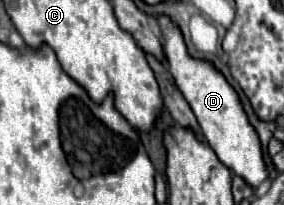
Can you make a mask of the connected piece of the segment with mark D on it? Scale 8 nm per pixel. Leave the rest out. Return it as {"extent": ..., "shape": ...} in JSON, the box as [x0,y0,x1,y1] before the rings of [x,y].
{"extent":[157,17,267,189],"shape":[[[159,17],[157,21],[159,21],[161,33],[165,37],[163,51],[167,57],[169,71],[175,77],[175,83],[181,89],[181,93],[185,95],[187,103],[191,105],[207,143],[217,153],[217,157],[223,165],[227,165],[231,171],[241,175],[255,189],[259,183],[263,183],[267,179],[267,169],[263,163],[259,137],[257,137],[255,129],[249,125],[237,93],[211,63],[197,61],[187,55],[187,47],[183,43],[181,31],[167,17]]]}

